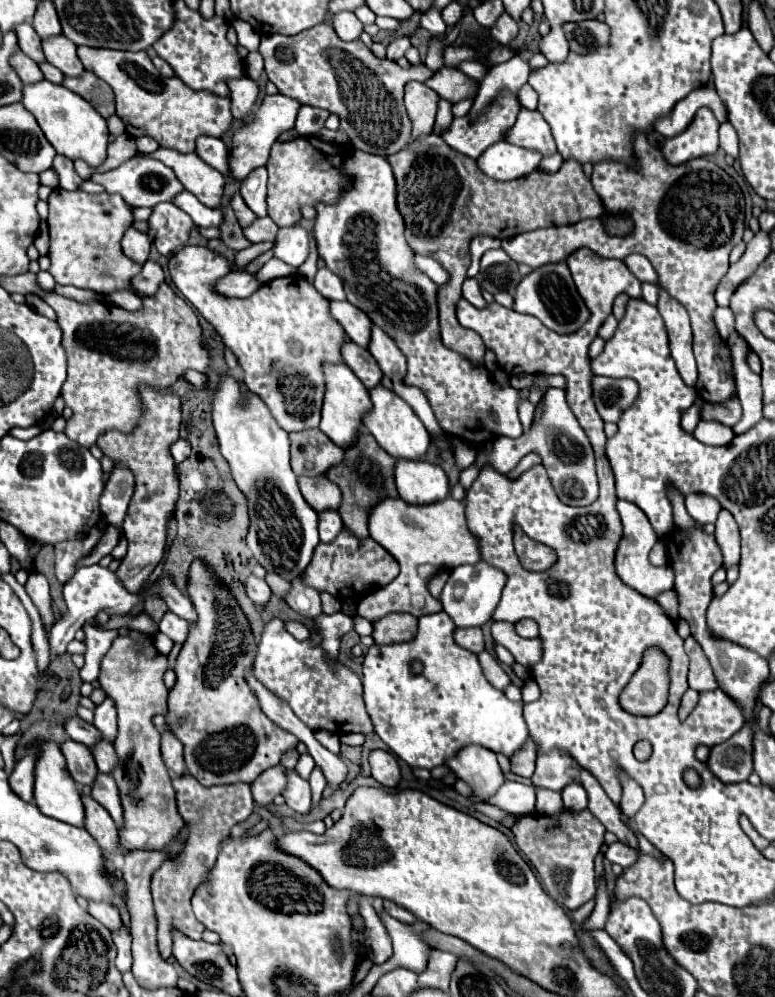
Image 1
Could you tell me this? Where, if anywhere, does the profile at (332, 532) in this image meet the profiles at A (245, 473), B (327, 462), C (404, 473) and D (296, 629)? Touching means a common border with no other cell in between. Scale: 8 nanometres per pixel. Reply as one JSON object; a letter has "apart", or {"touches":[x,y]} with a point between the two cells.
{"A":{"touches":[318,526]},"B":"apart","C":"apart","D":"apart"}

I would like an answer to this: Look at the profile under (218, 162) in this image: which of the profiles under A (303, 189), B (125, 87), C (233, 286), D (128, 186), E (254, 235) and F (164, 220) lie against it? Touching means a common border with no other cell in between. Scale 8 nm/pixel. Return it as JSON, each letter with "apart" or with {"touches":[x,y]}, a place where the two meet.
{"A":"apart","B":{"touches":[205,135]},"C":"apart","D":"apart","E":"apart","F":"apart"}

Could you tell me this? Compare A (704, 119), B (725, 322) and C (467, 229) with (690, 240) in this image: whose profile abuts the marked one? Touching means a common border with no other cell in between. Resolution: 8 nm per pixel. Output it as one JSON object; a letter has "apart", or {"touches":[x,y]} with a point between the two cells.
{"A":{"touches":[680,163]},"B":{"touches":[716,327]},"C":{"touches":[585,218]}}

